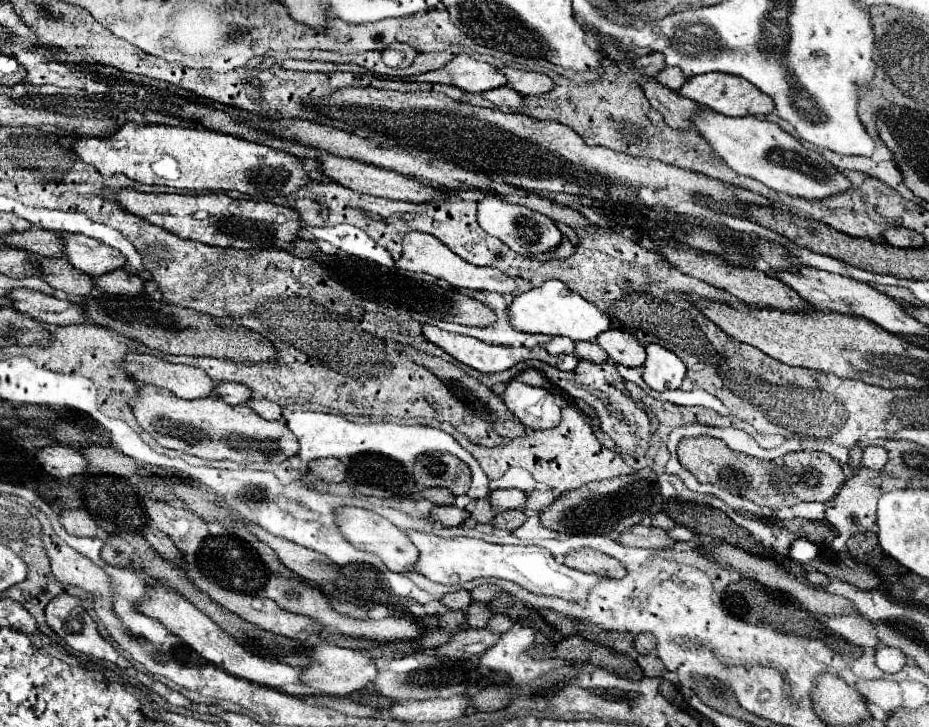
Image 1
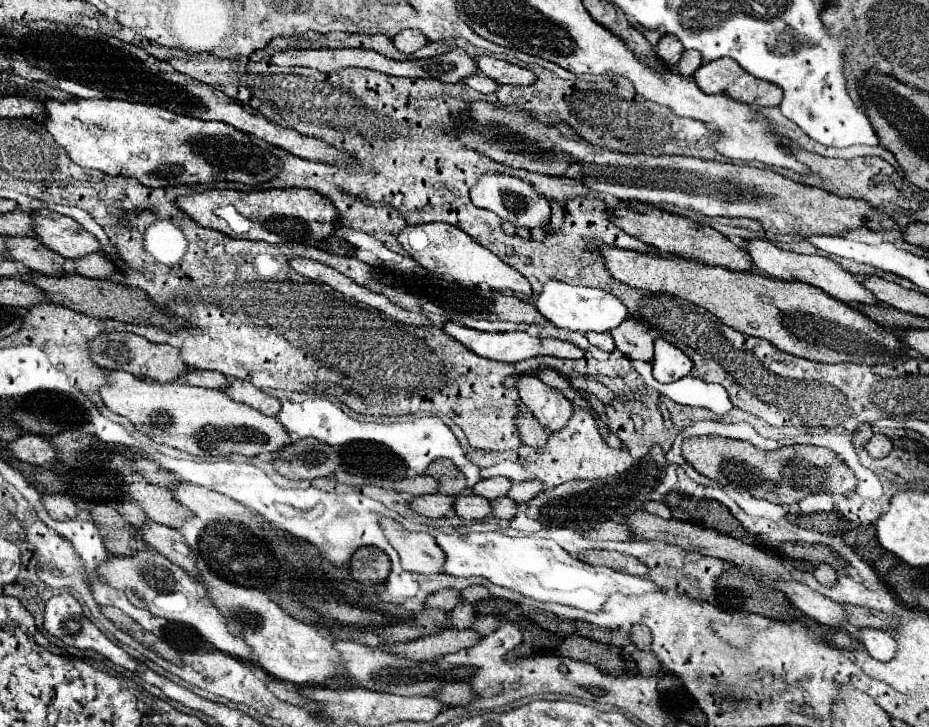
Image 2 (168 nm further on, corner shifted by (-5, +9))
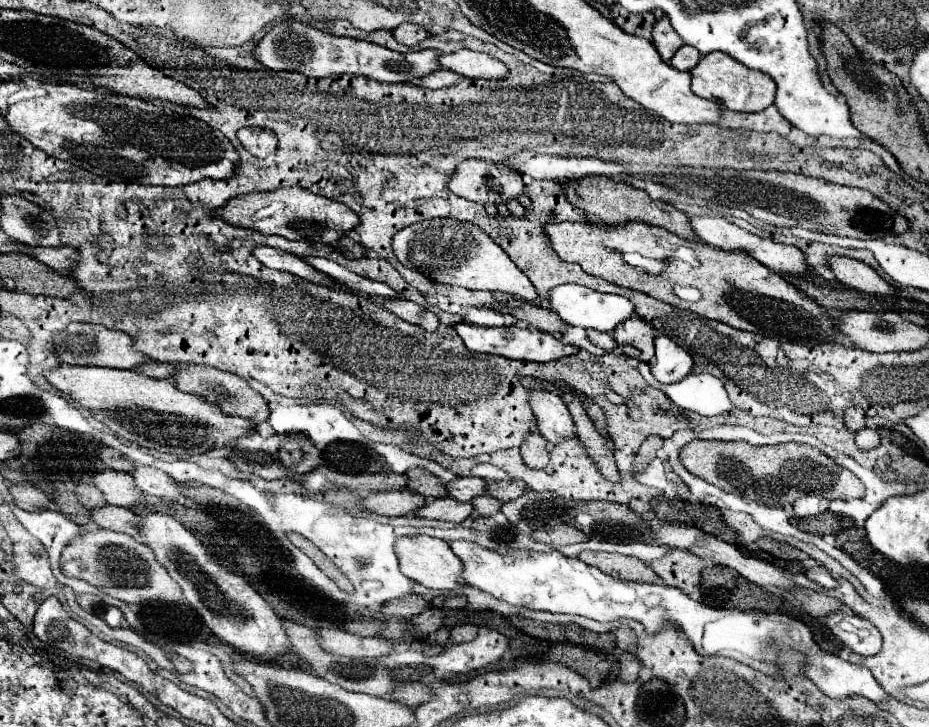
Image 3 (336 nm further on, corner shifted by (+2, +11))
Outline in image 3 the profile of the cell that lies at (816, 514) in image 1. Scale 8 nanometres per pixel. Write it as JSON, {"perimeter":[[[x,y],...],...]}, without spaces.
{"perimeter":[[[804,496],[794,502],[794,514],[798,518],[816,516],[824,512],[824,506],[828,506],[828,500],[824,496]]]}

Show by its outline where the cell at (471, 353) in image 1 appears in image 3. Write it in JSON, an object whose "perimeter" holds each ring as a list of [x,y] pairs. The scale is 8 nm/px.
{"perimeter":[[[456,324],[456,332],[460,334],[460,338],[464,340],[466,348],[470,352],[484,352],[484,354],[496,354],[496,356],[504,356],[504,358],[512,358],[512,360],[534,360],[534,362],[550,362],[550,360],[558,360],[570,354],[576,354],[578,350],[574,346],[564,344],[562,340],[554,338],[548,332],[540,332],[540,330],[530,330],[530,328],[518,328],[518,326],[500,326],[500,328],[480,328],[480,326],[472,326],[472,324]]]}

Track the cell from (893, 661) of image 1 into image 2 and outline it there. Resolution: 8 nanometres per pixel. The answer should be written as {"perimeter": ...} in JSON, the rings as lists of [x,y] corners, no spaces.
{"perimeter":[[[861,628],[861,644],[865,650],[871,654],[871,658],[887,662],[895,656],[897,652],[897,642],[895,638],[885,632],[885,630],[875,630],[875,628]]]}

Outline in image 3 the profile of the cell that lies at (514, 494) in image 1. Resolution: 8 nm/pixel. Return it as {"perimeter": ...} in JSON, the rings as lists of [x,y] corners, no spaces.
{"perimeter":[[[456,478],[454,482],[446,484],[446,490],[458,502],[470,502],[476,496],[486,494],[486,482],[482,478]]]}

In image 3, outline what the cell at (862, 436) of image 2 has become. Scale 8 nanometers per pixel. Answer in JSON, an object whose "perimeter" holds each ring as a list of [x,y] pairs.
{"perimeter":[[[850,408],[850,410],[846,410],[846,414],[844,414],[844,424],[846,424],[846,428],[850,430],[850,432],[858,432],[858,430],[862,430],[864,428],[864,412],[862,412],[862,408]]]}

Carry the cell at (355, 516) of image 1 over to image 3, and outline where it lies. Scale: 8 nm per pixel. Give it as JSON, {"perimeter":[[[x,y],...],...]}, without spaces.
{"perimeter":[[[402,536],[396,540],[396,556],[400,562],[400,570],[424,584],[426,588],[440,588],[440,590],[456,590],[460,584],[464,584],[460,570],[460,558],[450,550],[450,546],[444,540],[430,538],[430,536]]]}

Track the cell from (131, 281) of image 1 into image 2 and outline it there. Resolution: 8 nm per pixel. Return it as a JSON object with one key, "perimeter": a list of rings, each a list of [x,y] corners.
{"perimeter":[[[95,252],[95,254],[87,254],[87,256],[81,256],[81,258],[75,258],[71,262],[71,268],[85,276],[85,278],[109,278],[111,274],[115,274],[115,264],[111,264],[111,260],[107,260],[103,254]]]}

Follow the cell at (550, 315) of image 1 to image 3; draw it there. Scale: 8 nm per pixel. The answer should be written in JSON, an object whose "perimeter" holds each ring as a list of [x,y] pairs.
{"perimeter":[[[560,284],[554,286],[550,290],[550,310],[556,312],[560,316],[562,322],[566,322],[568,326],[580,326],[580,328],[594,328],[600,332],[610,332],[614,330],[620,322],[628,320],[634,314],[634,306],[630,300],[616,296],[616,294],[602,294],[602,292],[594,292],[586,286],[578,286],[578,284]]]}

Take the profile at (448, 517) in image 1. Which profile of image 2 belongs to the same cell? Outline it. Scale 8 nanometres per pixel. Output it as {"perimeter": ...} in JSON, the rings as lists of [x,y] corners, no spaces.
{"perimeter":[[[427,494],[427,496],[417,496],[409,502],[409,508],[417,512],[419,516],[427,518],[443,518],[451,514],[451,500],[449,496],[443,494]]]}

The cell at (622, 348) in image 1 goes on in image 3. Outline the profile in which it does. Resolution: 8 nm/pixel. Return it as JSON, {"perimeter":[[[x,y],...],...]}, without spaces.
{"perimeter":[[[630,318],[622,322],[612,332],[616,344],[624,350],[626,356],[638,358],[642,362],[650,362],[654,356],[654,328],[648,326],[642,318]]]}

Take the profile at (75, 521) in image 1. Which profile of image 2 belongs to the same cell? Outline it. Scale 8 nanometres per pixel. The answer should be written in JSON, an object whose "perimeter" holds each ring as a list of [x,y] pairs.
{"perimeter":[[[43,494],[41,502],[47,514],[55,520],[67,520],[77,516],[77,506],[67,494]]]}

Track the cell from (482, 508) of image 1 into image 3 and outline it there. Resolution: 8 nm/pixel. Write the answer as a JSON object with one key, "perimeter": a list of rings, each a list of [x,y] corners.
{"perimeter":[[[448,496],[428,500],[426,506],[416,510],[416,516],[448,520],[448,522],[454,522],[454,524],[464,522],[470,514],[472,514],[472,502],[456,502],[454,498],[448,498]]]}

